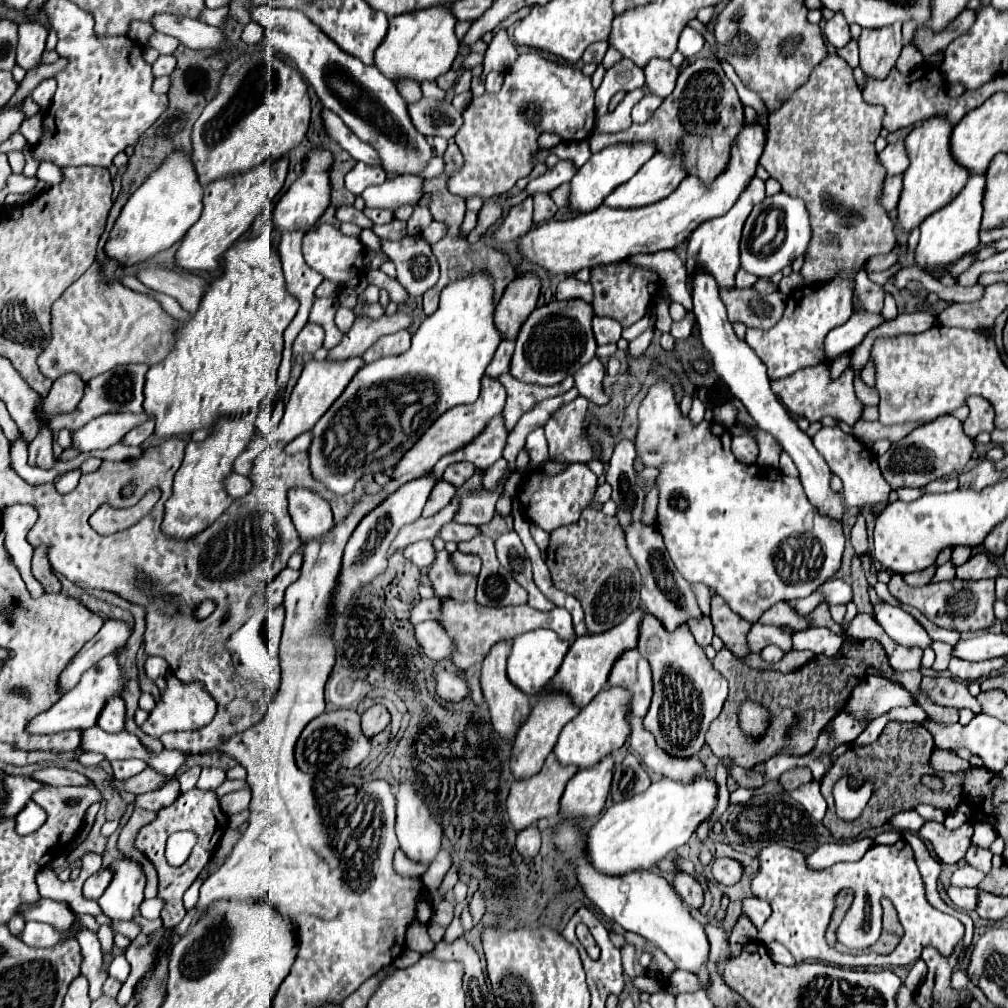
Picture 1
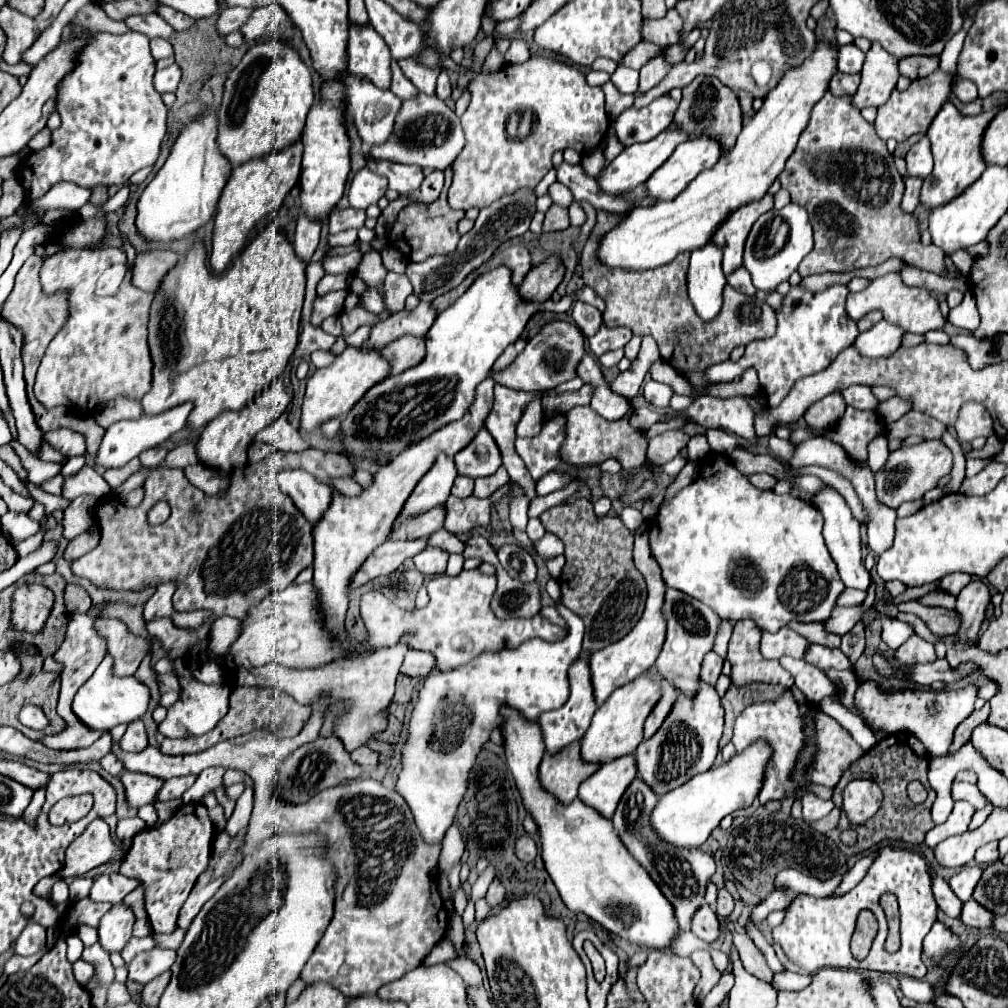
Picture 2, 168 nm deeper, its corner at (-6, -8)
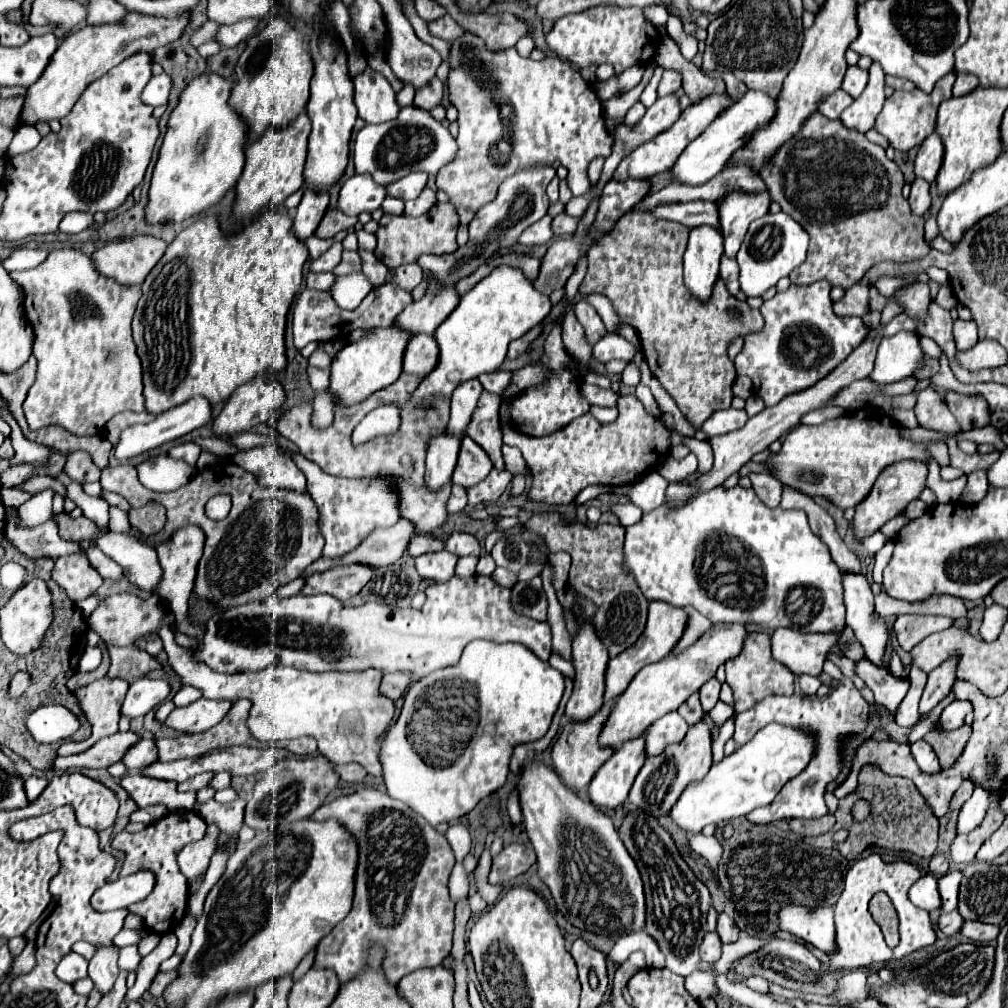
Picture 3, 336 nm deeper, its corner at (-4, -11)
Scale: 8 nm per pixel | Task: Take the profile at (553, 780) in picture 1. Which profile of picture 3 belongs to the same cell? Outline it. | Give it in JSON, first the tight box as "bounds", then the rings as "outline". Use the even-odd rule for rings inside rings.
{"bounds":[551,701,615,791],"outline":[[[615,701],[611,703],[603,703],[601,711],[593,715],[593,719],[585,719],[585,721],[569,721],[561,735],[557,737],[555,745],[553,745],[553,751],[551,751],[551,757],[553,757],[553,767],[557,771],[557,775],[565,781],[567,787],[575,789],[575,791],[581,791],[589,785],[589,781],[593,779],[593,775],[597,773],[597,769],[613,755],[613,747],[603,747],[599,743],[599,731],[603,729],[603,723],[605,719],[611,715],[615,707]]]}

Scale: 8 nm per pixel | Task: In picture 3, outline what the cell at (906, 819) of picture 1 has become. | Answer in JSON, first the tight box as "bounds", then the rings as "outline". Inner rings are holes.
{"bounds":[957,785,991,833],"outline":[[[977,785],[975,791],[973,791],[973,797],[959,811],[957,833],[969,833],[969,831],[973,831],[983,821],[983,815],[985,815],[985,809],[987,809],[989,801],[991,801],[989,793],[981,785]]]}

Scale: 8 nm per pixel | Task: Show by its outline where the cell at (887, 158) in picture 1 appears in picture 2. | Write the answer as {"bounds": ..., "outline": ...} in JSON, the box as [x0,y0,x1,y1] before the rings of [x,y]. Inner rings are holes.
{"bounds":[905,138,933,178],"outline":[[[921,138],[917,144],[913,144],[905,156],[905,162],[907,162],[907,176],[917,176],[917,178],[929,176],[933,170],[933,156],[929,148],[929,140]]]}

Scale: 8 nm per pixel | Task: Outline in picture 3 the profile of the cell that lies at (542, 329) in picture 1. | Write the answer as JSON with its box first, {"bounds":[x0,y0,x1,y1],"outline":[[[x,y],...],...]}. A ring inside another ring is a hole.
{"bounds":[477,371,511,393],"outline":[[[495,371],[495,373],[485,373],[485,375],[479,375],[477,377],[483,385],[485,391],[489,393],[501,393],[507,385],[509,385],[509,379],[511,379],[511,373],[505,373],[505,371]]]}

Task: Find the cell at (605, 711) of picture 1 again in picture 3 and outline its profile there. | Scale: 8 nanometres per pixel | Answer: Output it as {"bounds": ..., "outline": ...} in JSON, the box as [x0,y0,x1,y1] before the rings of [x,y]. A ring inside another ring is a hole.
{"bounds":[599,623,747,749],"outline":[[[723,623],[713,625],[707,635],[699,637],[691,647],[683,649],[679,655],[667,655],[665,659],[651,663],[635,675],[629,687],[617,697],[617,705],[607,719],[599,741],[607,747],[617,749],[629,739],[643,735],[645,729],[655,723],[659,717],[677,711],[679,705],[697,693],[709,679],[715,677],[715,671],[725,665],[729,659],[735,659],[743,649],[743,639],[747,637],[747,629],[741,623]]]}

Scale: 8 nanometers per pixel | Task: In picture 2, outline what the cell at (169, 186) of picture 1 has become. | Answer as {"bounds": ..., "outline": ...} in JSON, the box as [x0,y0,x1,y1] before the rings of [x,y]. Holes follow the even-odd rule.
{"bounds":[137,114,231,242],"outline":[[[205,114],[185,128],[171,148],[171,154],[157,176],[147,184],[137,202],[137,230],[147,242],[171,242],[179,240],[201,226],[205,226],[213,214],[221,190],[231,174],[231,166],[221,156],[217,142],[217,116]]]}

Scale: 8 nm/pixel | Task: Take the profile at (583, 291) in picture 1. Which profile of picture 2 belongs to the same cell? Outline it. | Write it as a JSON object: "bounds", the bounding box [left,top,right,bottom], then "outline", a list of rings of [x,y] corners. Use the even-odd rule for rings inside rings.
{"bounds":[571,300,603,338],"outline":[[[577,300],[577,302],[573,304],[571,316],[573,316],[575,324],[585,332],[587,338],[593,336],[593,334],[599,330],[599,326],[603,324],[603,322],[601,322],[601,312],[599,312],[595,306],[585,304],[585,302],[581,302],[581,300]]]}

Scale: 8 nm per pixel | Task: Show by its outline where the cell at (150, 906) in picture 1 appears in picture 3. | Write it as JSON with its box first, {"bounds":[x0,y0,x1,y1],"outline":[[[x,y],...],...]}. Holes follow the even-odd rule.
{"bounds":[113,929,139,947],"outline":[[[121,929],[117,935],[115,935],[115,939],[113,939],[113,943],[117,945],[117,947],[127,947],[127,945],[137,945],[139,943],[139,931],[133,931],[133,929]]]}

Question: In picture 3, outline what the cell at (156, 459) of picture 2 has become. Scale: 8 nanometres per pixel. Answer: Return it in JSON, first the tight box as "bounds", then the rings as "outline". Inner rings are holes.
{"bounds":[137,455,195,493],"outline":[[[157,455],[153,459],[147,459],[141,465],[137,465],[137,471],[139,481],[147,489],[159,493],[179,489],[185,483],[189,483],[189,479],[195,475],[195,467],[187,465],[185,461],[177,461],[169,455]]]}

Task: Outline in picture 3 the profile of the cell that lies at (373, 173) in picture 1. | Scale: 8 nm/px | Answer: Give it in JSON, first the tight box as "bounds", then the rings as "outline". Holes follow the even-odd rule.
{"bounds":[339,175,387,215],"outline":[[[353,175],[341,185],[339,191],[339,209],[345,215],[359,215],[363,211],[373,213],[381,207],[383,199],[387,197],[385,187],[377,185],[371,175]]]}

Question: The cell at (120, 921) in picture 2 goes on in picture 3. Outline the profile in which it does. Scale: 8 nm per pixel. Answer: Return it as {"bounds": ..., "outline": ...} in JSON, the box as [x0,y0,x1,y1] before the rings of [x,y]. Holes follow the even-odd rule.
{"bounds":[89,947,117,995],"outline":[[[97,947],[97,955],[89,961],[89,979],[93,981],[93,987],[101,995],[107,995],[113,989],[117,973],[117,947]]]}

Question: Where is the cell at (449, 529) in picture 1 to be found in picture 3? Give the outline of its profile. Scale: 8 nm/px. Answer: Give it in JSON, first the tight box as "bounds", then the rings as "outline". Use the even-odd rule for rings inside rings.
{"bounds":[407,535,445,557],"outline":[[[415,535],[415,539],[411,539],[411,543],[407,545],[407,553],[417,557],[417,555],[423,555],[429,551],[443,551],[443,547],[445,547],[445,543],[439,539],[433,539],[429,535]]]}

